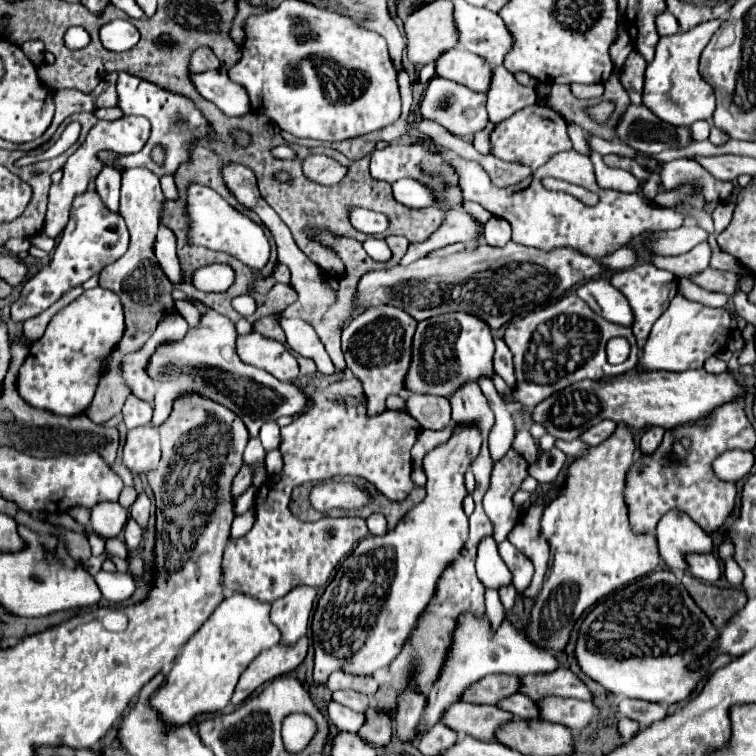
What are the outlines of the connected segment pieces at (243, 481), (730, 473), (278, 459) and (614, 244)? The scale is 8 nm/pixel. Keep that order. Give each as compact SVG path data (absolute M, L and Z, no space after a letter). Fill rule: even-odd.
M243 466L241 470L239 470L239 474L233 478L233 486L231 486L231 496L233 498L237 498L237 496L241 496L247 488L251 486L251 470L247 468L247 466Z
M729 450L725 454L721 454L715 462L713 462L713 470L721 480L741 480L755 464L755 456L753 452L747 450Z
M278 449L266 454L265 466L268 474L277 474L279 470L282 470L283 458Z
M441 148L441 152L451 160L453 168L457 168L461 176L461 190L465 200L479 202L483 208L493 212L497 218L509 220L513 228L513 240L517 240L523 246L533 246L541 250L553 250L557 246L571 246L579 252L585 252L589 256L605 256L615 252L617 248L625 246L629 240L641 236L643 232L657 232L657 230L673 230L685 224L685 216L667 210L651 206L647 198L639 194L625 194L619 190L603 190L595 182L593 164L587 156L581 156L575 150L559 152L549 162L545 162L537 172L533 172L529 178L519 182L517 186L509 188L495 188L489 182L487 172L477 164L459 158L457 154ZM545 176L553 178L565 178L573 184L579 184L595 194L599 194L599 202L595 206L587 206L575 196L569 196L565 192L553 192L547 190L541 180Z

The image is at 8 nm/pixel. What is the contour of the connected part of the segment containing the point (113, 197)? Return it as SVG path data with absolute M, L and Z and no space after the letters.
M107 166L95 180L95 190L107 210L119 212L119 192L121 192L121 172Z

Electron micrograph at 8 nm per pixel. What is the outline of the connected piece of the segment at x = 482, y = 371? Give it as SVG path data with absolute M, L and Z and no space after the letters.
M465 312L445 314L417 322L411 348L411 364L405 376L405 390L409 394L431 394L449 398L469 382L479 378L493 378L495 344L489 326Z

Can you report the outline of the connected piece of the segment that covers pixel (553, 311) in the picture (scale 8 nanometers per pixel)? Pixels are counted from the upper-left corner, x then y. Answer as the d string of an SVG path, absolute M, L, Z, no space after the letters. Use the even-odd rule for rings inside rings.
M569 292L563 300L551 306L529 312L509 322L505 344L513 352L517 390L513 392L513 402L525 408L535 408L541 400L549 398L553 392L577 384L581 380L601 380L607 376L621 376L637 366L637 340L631 328L613 324L599 314L595 314L575 292ZM613 336L625 336L631 344L631 354L621 366L611 366L605 358L605 344Z

